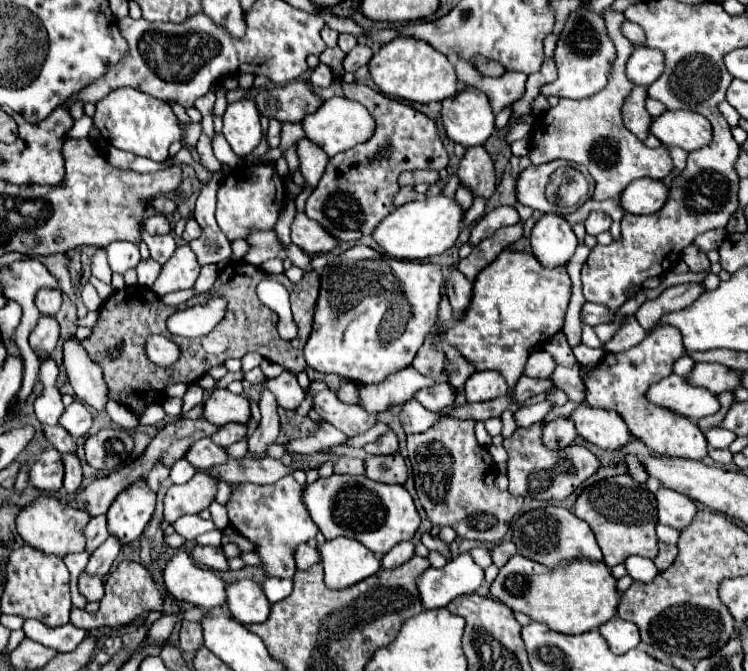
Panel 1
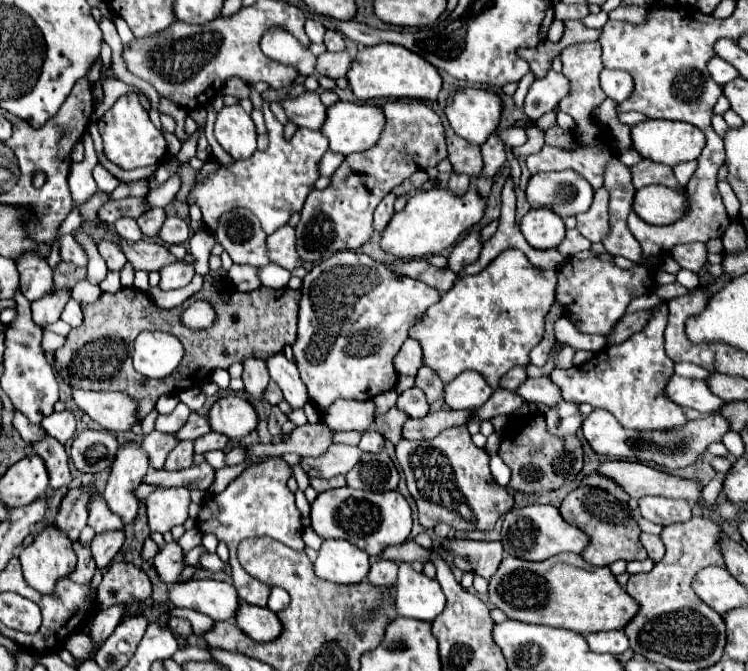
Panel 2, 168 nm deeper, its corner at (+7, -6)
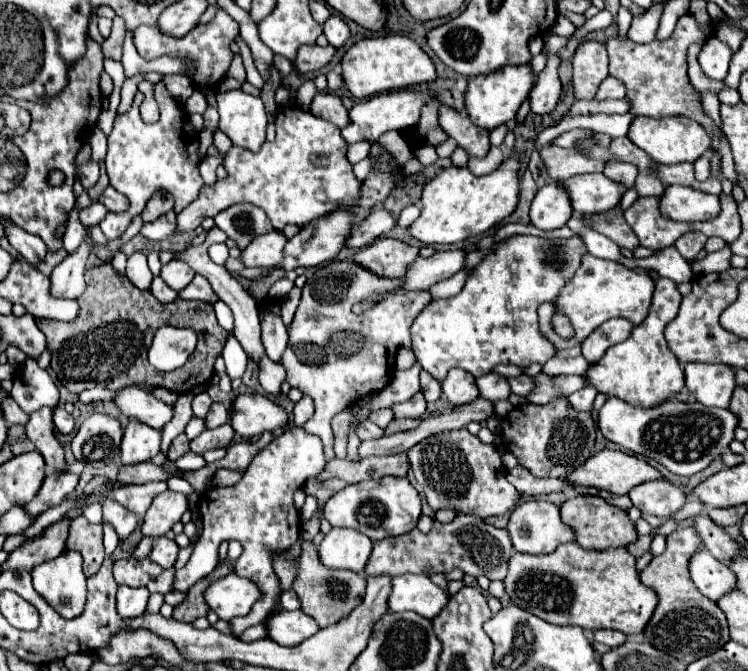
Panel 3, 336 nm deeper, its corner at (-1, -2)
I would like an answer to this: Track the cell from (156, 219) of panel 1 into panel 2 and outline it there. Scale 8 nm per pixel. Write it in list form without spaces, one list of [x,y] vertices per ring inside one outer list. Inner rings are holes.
[[[154,207],[154,209],[144,211],[144,213],[136,219],[136,223],[138,223],[138,227],[140,227],[142,235],[146,235],[146,237],[156,237],[156,233],[158,233],[160,225],[164,223],[164,219],[166,219],[164,209]]]

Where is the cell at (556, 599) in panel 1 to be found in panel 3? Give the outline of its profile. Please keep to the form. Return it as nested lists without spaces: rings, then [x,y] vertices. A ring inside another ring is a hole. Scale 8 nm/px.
[[[564,543],[548,555],[512,555],[504,589],[514,605],[548,623],[578,625],[592,631],[616,629],[636,635],[652,617],[658,597],[640,583],[634,563],[636,559],[626,549],[592,551],[576,543]]]

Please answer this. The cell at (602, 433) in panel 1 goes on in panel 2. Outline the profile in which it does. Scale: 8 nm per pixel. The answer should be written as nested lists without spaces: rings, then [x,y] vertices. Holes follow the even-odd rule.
[[[594,409],[582,423],[582,431],[586,441],[592,445],[596,453],[620,457],[620,459],[632,459],[640,463],[656,463],[666,469],[682,469],[692,463],[696,463],[698,455],[702,455],[708,445],[718,443],[726,431],[730,431],[730,425],[724,421],[722,415],[710,415],[696,421],[686,421],[686,425],[678,429],[664,429],[664,431],[632,431],[624,429],[618,419],[608,413],[606,409]]]

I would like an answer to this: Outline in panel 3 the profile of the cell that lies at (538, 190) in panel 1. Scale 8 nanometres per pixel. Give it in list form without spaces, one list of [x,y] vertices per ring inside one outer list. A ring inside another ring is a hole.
[[[586,173],[576,175],[560,185],[568,191],[574,211],[580,213],[600,213],[612,209],[624,195],[624,187],[620,183],[610,181],[604,173]]]

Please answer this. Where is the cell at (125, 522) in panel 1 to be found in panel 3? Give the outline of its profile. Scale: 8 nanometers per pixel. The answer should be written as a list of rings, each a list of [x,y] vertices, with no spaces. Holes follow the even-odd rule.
[[[130,421],[122,437],[122,465],[138,465],[160,453],[160,431]]]

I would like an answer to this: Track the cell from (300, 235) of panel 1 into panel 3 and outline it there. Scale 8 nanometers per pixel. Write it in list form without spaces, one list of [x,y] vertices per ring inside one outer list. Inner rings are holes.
[[[272,231],[256,237],[244,251],[242,261],[246,267],[278,267],[284,259],[284,245],[288,237],[282,231]]]

